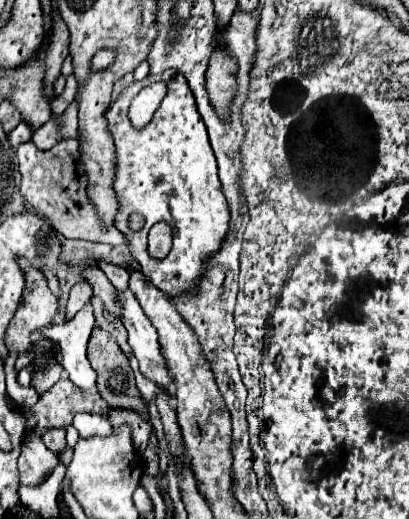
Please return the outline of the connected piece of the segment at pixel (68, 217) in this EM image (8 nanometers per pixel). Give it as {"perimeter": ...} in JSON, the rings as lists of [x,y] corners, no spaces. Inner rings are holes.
{"perimeter":[[[64,139],[56,143],[50,151],[36,149],[32,141],[20,143],[16,155],[22,173],[22,185],[20,185],[22,197],[36,213],[40,213],[50,221],[56,233],[60,233],[66,239],[84,239],[84,241],[98,241],[108,245],[124,243],[124,237],[122,233],[118,233],[118,229],[104,227],[98,221],[98,211],[86,193],[88,181],[76,139]]]}

